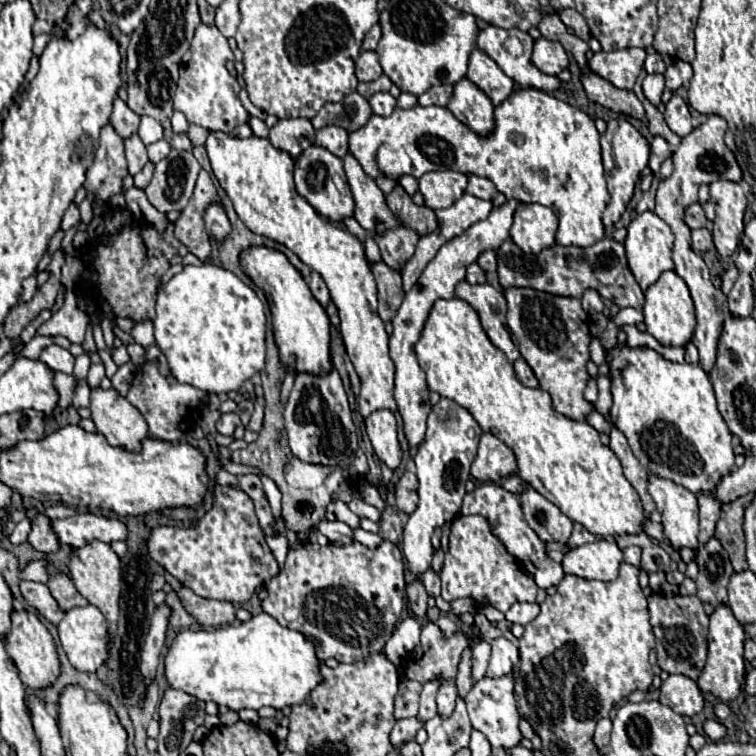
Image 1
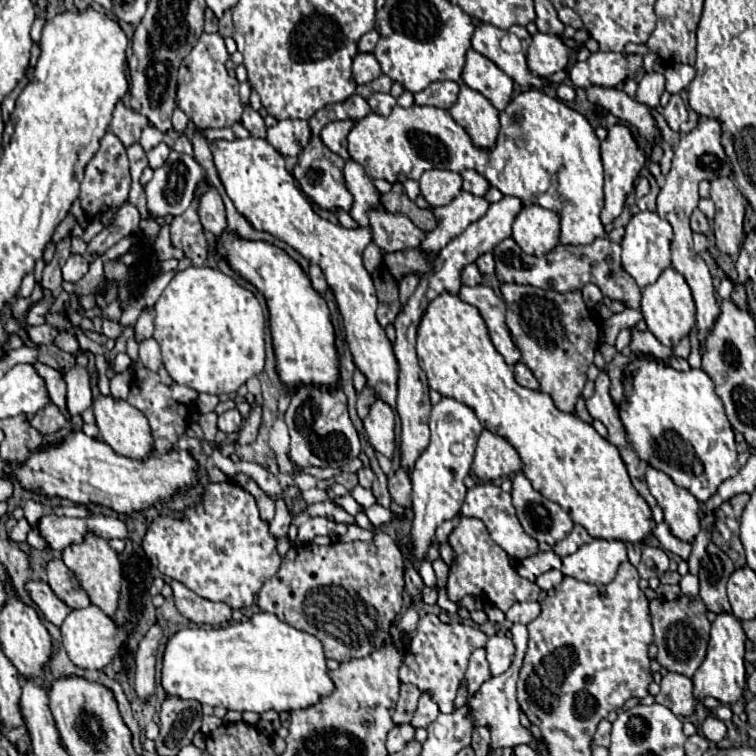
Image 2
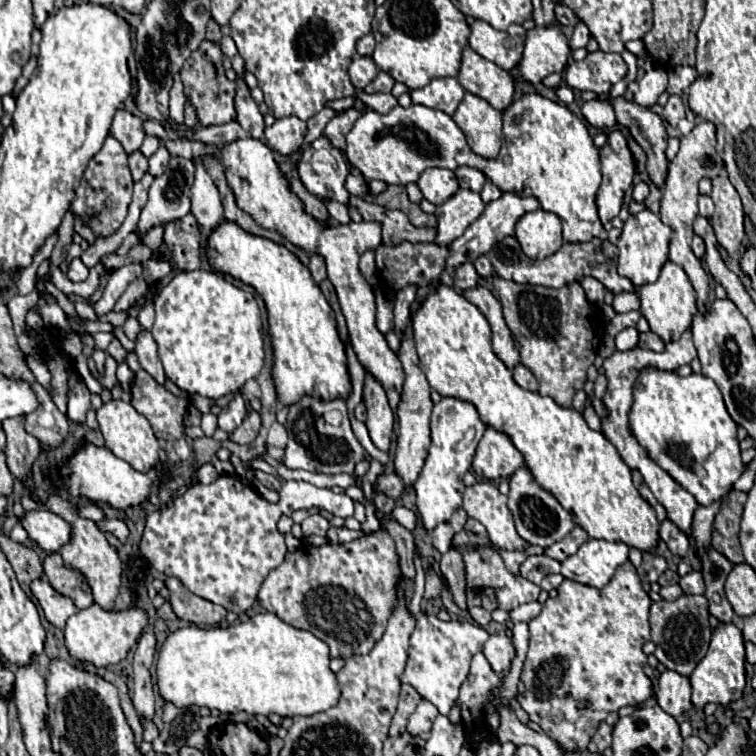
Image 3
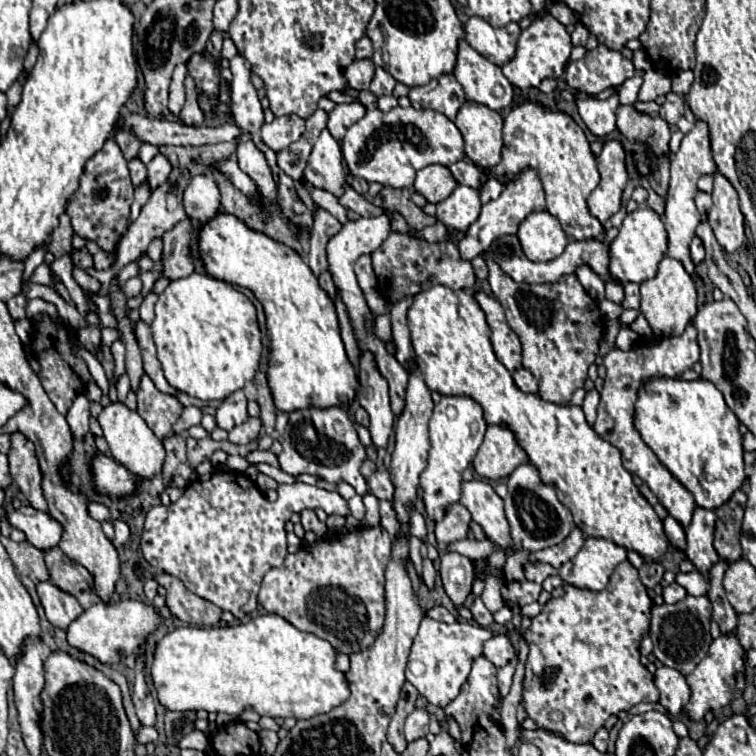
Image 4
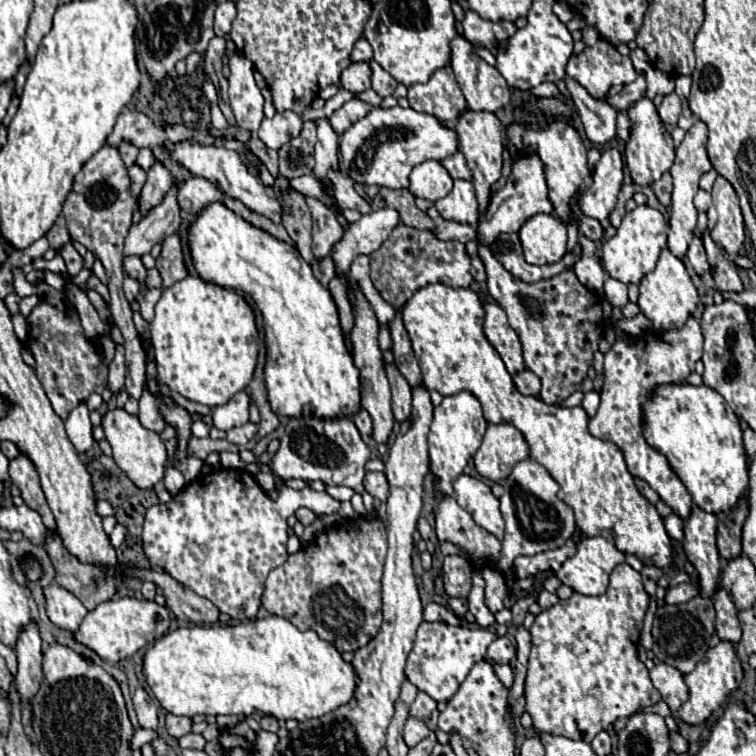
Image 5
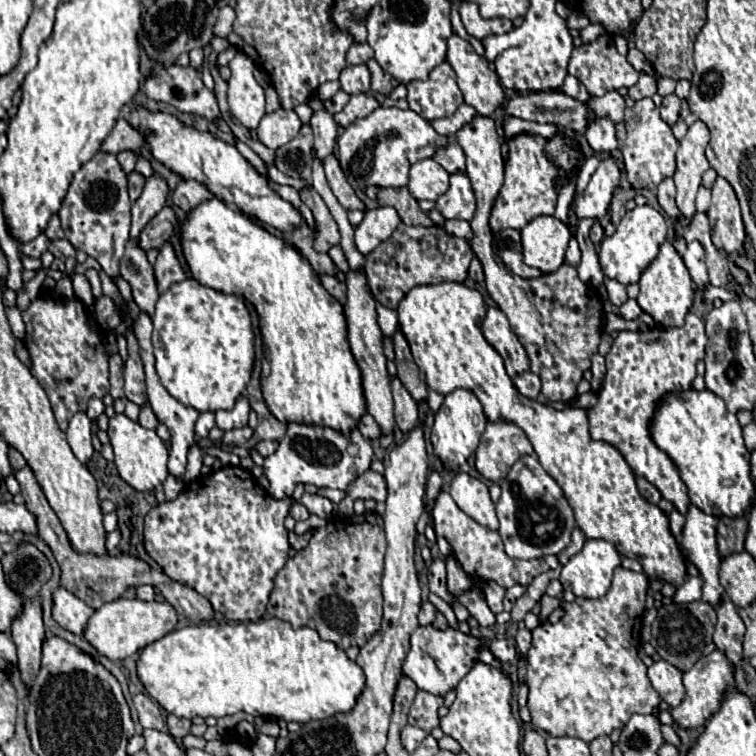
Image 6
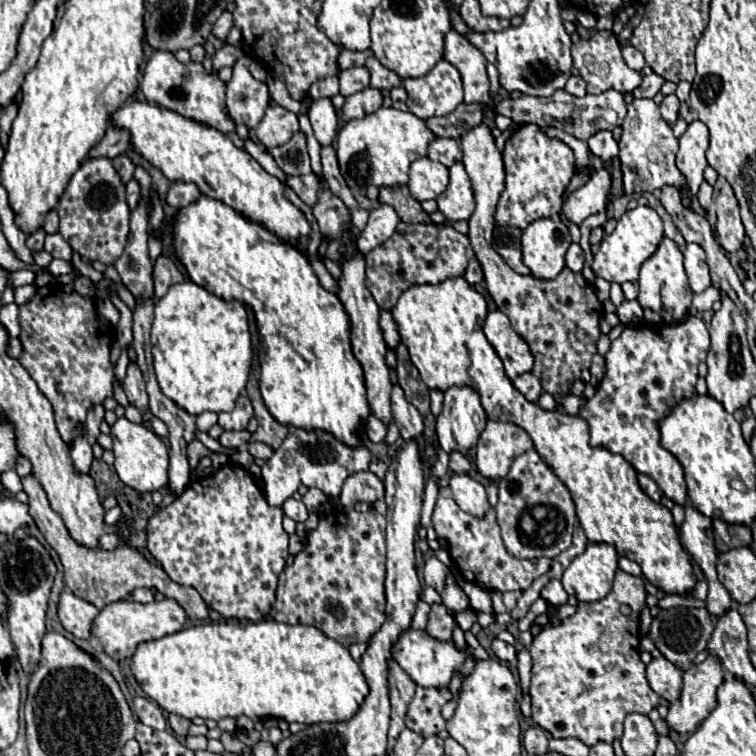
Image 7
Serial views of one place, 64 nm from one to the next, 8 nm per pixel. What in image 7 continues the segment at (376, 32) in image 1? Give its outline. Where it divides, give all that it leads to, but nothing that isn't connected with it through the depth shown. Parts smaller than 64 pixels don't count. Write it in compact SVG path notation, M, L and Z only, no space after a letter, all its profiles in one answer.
M342 50L340 56L338 56L338 70L346 70L346 68L352 68L352 66L364 66L364 62L370 54L372 54L370 50L366 50L366 52L346 52L346 50Z

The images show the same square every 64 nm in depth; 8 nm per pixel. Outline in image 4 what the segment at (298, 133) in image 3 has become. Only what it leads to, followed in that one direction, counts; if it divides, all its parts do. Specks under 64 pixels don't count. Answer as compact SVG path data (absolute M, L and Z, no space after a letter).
M294 114L278 116L272 122L264 122L260 130L264 144L270 146L274 152L280 152L282 148L290 146L294 140L300 138L302 132L304 132L304 120Z

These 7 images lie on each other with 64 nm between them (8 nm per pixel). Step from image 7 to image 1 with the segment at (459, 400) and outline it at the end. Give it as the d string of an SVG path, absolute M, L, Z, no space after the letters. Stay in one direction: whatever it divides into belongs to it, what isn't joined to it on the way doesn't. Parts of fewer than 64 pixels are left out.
M440 398L428 416L426 442L418 448L414 456L416 478L418 478L418 506L410 514L408 524L404 526L404 558L408 568L420 576L430 568L432 562L432 544L430 538L438 526L452 522L460 514L462 498L466 494L466 480L470 478L470 466L476 458L480 426L474 416L448 398Z

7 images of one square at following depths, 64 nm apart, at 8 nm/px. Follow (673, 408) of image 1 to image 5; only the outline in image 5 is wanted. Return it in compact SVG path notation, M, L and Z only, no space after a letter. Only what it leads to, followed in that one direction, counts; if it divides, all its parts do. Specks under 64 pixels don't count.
M670 384L658 386L652 398L642 406L644 410L644 438L646 442L662 452L672 470L688 488L692 502L704 512L730 512L736 510L738 500L748 492L748 454L742 444L742 428L738 416L730 412L726 400L708 386L692 386L692 384Z

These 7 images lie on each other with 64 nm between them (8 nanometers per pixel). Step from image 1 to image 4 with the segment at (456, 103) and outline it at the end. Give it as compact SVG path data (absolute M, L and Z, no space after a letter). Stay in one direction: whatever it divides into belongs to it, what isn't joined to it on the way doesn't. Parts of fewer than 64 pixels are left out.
M466 102L454 124L462 132L464 138L464 154L466 158L482 172L480 182L486 184L492 178L492 168L502 160L502 118L498 112Z

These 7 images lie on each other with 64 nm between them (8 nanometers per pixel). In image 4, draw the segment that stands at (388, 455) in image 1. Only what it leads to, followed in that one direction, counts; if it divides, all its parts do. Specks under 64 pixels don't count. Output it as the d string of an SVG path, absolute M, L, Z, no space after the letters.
M368 350L360 352L358 380L360 380L358 400L360 400L360 406L370 416L370 428L368 430L370 430L372 442L378 448L386 448L388 436L392 434L392 426L394 426L394 414L390 410L388 384L376 366L374 354Z

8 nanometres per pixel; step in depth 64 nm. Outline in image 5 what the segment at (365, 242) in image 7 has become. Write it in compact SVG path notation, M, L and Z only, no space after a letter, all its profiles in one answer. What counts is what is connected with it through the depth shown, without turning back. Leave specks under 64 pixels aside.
M394 208L374 210L364 214L358 222L350 224L344 238L332 248L332 258L336 270L348 276L348 268L358 254L370 254L390 236L390 232L400 224L400 216Z

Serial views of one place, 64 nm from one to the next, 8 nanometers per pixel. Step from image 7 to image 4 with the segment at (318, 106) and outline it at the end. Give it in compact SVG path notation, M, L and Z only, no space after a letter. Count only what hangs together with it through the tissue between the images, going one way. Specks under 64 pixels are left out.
M322 130L320 138L316 140L304 178L314 186L332 192L334 196L342 194L342 184L346 178L342 168L342 152L338 140L334 140L328 130Z

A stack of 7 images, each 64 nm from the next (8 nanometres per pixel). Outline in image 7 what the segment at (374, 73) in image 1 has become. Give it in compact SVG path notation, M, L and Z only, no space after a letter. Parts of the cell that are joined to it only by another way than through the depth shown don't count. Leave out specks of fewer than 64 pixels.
M348 68L338 74L340 78L340 94L346 98L370 86L370 74L366 68Z

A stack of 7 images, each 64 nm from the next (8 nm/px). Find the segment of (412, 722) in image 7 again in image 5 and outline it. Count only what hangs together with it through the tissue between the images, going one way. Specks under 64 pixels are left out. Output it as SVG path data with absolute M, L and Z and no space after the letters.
M418 694L416 700L414 700L414 704L412 704L412 708L410 708L410 716L418 718L422 722L428 722L430 716L432 716L432 712L436 710L436 706L438 706L438 702L432 700L428 694Z

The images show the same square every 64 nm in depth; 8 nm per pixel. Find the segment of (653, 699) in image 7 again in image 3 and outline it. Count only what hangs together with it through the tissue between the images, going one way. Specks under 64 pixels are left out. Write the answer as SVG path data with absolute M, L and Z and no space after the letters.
M624 562L602 590L564 580L558 596L548 598L540 616L528 622L530 648L518 684L518 702L562 748L584 750L610 712L656 696L652 680L644 674L642 652L644 642L650 640L650 604L636 568Z

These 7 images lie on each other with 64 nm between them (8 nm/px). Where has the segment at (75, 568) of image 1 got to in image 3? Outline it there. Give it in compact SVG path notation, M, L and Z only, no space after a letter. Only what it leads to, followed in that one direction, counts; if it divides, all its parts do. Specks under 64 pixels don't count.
M52 494L48 500L46 500L46 510L54 512L56 516L64 518L72 532L70 532L70 540L60 548L60 554L64 558L66 564L70 564L72 568L78 568L82 570L82 574L86 576L90 588L92 588L92 596L94 596L94 602L100 604L102 608L106 610L112 610L112 604L114 604L114 598L118 596L118 588L121 586L122 575L122 562L116 554L116 548L108 544L104 532L98 528L96 522L92 520L86 520L80 516L80 510L66 498L62 498L60 494Z

